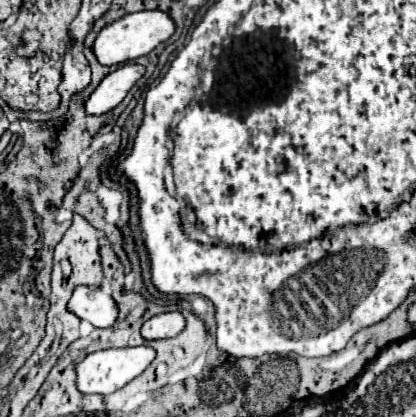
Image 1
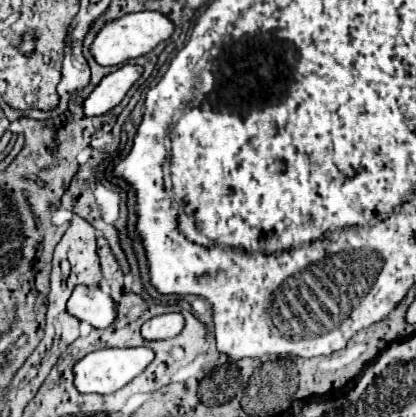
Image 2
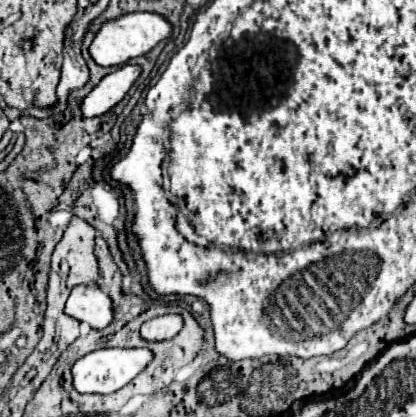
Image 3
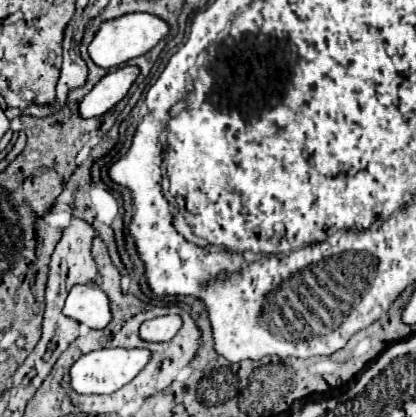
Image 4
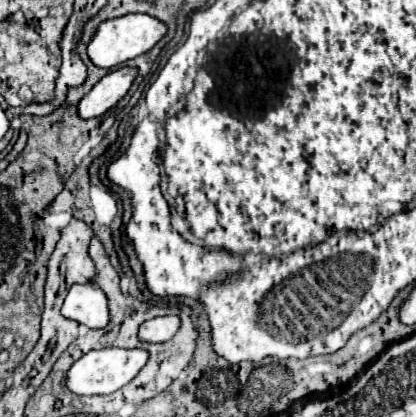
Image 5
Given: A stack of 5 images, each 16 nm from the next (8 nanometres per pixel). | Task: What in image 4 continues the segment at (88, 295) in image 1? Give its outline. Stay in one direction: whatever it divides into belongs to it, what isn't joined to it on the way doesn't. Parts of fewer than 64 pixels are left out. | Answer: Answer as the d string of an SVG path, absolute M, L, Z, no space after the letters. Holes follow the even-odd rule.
M74 286L66 298L64 314L90 328L106 328L112 322L110 298L98 286Z

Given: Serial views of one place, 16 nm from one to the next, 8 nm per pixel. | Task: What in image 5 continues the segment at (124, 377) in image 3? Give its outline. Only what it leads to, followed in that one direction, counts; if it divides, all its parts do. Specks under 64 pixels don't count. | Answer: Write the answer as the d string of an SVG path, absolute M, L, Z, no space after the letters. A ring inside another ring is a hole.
M102 348L102 350L92 350L88 354L84 354L80 360L76 360L72 364L72 368L68 370L68 388L74 394L82 394L82 396L90 396L90 394L112 394L116 390L120 390L122 386L126 386L148 362L150 354L144 348Z

